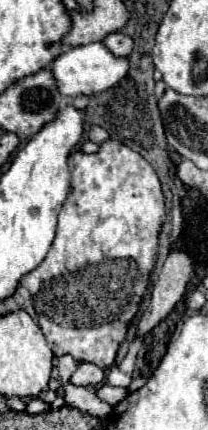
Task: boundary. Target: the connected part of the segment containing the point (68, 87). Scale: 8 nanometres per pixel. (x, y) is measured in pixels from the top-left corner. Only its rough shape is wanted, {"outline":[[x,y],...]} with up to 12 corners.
{"outline":[[103,43],[71,47],[51,63],[67,97],[115,87],[129,59]]}

